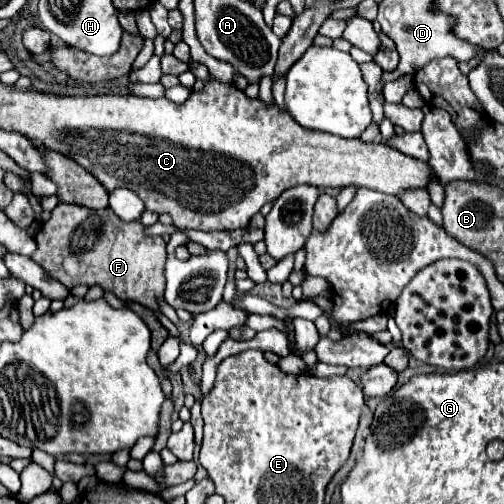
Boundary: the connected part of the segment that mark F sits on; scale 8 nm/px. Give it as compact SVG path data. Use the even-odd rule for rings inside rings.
M59 202L49 222L41 224L35 240L39 248L31 258L65 288L99 284L103 290L115 292L121 300L133 300L157 310L157 298L163 298L165 290L163 268L167 244L161 236L147 236L141 222L119 220L111 208L91 210Z

